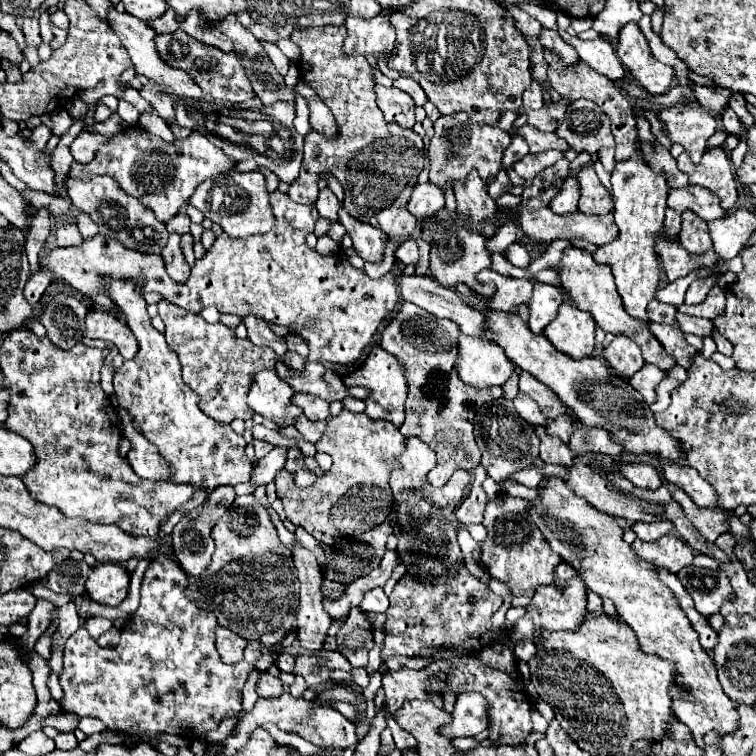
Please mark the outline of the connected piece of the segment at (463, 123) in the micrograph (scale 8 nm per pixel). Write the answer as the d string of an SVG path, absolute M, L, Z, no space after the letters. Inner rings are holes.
M456 112L452 116L440 116L434 122L434 136L430 140L430 162L432 162L432 172L430 172L430 182L438 184L444 188L446 184L452 184L454 180L466 178L466 174L476 168L480 172L482 180L488 180L492 174L496 174L502 166L502 156L504 150L510 146L510 134L498 126L486 126L472 122L468 114Z

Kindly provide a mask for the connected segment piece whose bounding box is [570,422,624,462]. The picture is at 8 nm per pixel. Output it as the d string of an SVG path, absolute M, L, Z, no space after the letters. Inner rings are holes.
M576 422L574 426L574 434L570 438L570 450L574 456L584 454L584 450L602 452L610 454L612 458L618 458L618 462L622 462L620 456L624 456L624 450L620 450L620 446L616 446L616 442L608 438L608 432L596 428L584 428L584 424L580 422Z

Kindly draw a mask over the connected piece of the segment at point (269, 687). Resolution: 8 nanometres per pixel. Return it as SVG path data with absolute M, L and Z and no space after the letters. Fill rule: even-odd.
M262 674L258 684L256 684L256 692L258 692L260 698L280 698L280 694L282 694L282 682L276 676Z

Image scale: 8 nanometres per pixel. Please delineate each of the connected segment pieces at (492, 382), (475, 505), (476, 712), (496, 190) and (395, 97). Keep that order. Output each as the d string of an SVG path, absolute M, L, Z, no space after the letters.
M464 334L458 338L456 368L458 376L474 388L502 386L514 372L514 364L498 344Z
M478 466L474 470L474 480L472 480L470 494L466 496L466 500L456 510L458 520L462 520L462 522L480 522L482 520L482 512L484 512L484 506L486 506L486 496L484 496L484 490L482 490L482 482L486 478L488 478L488 474L484 472L482 466Z
M458 694L452 720L440 726L438 734L446 738L462 738L462 736L474 736L486 728L488 728L488 714L484 698L480 698L480 694Z
M504 168L494 178L490 178L486 182L486 190L488 190L490 198L494 198L494 200L500 198L504 192L510 192L512 190L512 182L510 182L510 178L508 178L508 174L506 174Z
M374 86L376 90L376 102L378 108L384 112L384 118L388 122L398 122L404 128L412 128L416 124L416 116L414 116L414 100L398 90L398 88L384 88L384 86Z

